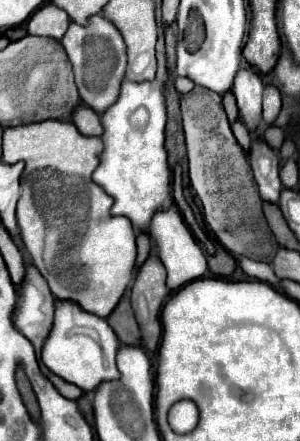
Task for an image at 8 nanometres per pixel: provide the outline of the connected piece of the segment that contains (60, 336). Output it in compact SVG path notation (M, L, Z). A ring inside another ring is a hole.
M55 300L55 320L41 350L43 364L63 380L79 386L81 390L95 390L103 380L119 378L115 366L115 352L119 340L105 318L87 314L73 300Z

